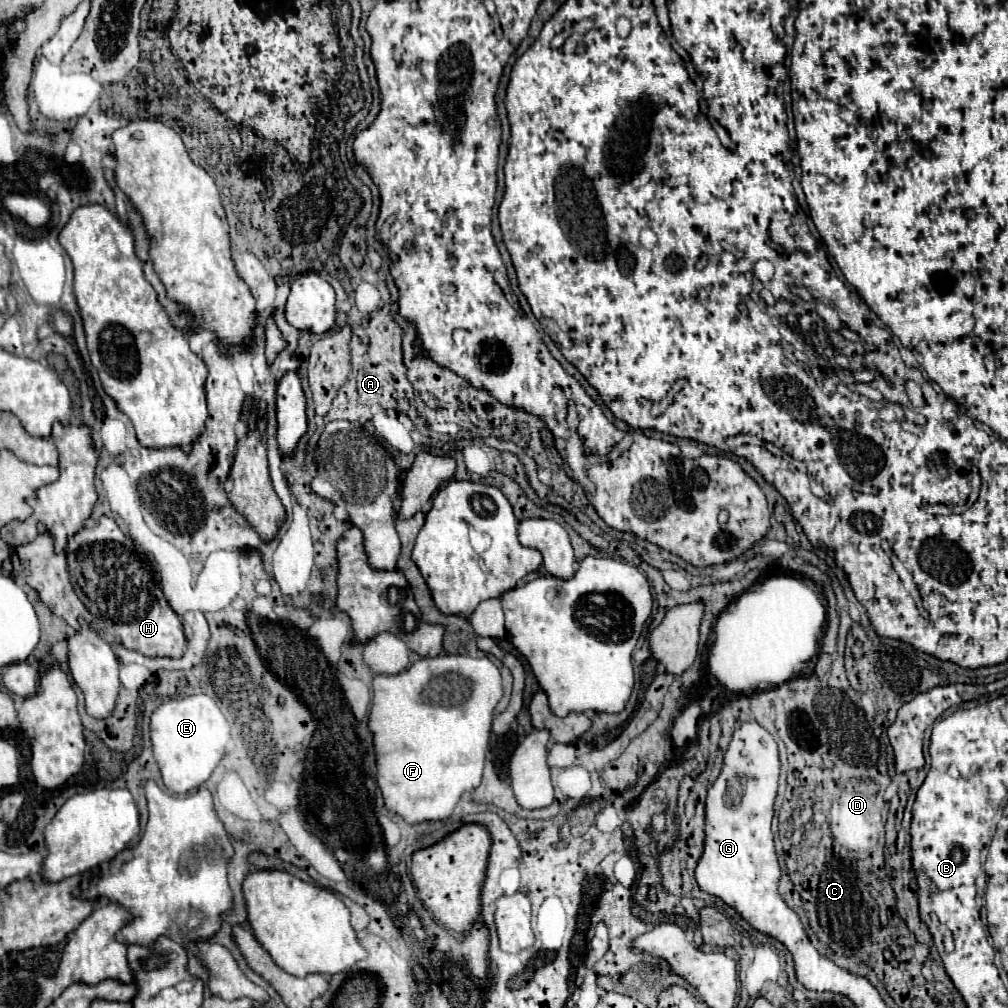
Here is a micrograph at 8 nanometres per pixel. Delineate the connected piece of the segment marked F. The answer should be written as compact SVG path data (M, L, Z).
M424 657L398 675L376 675L372 687L374 697L368 727L374 733L378 785L384 795L384 805L408 823L448 819L460 797L476 789L482 779L494 707L502 697L498 667L488 657Z

